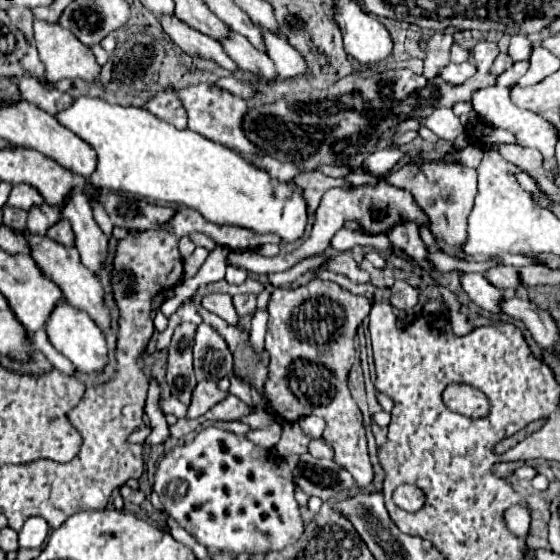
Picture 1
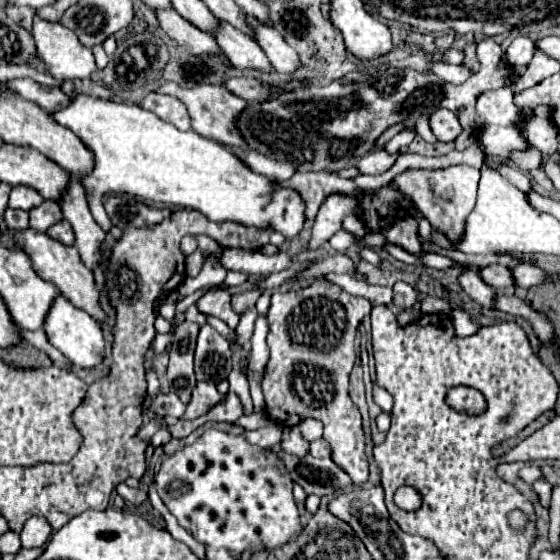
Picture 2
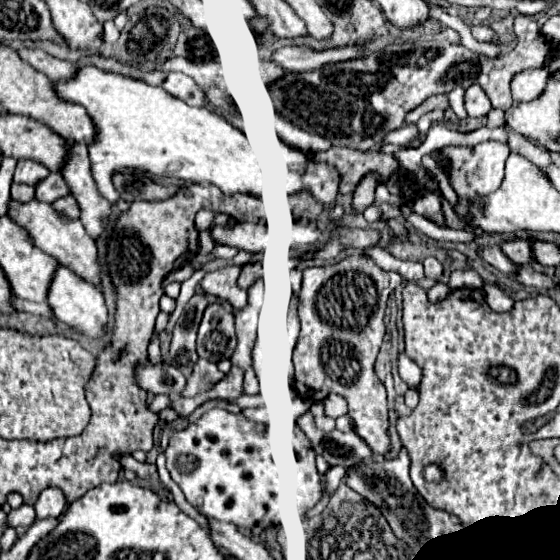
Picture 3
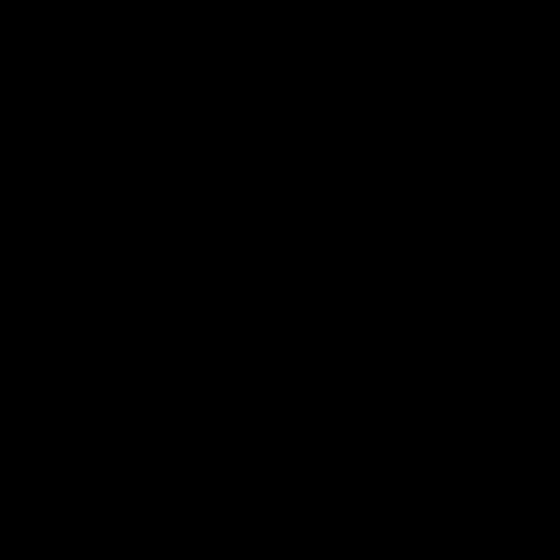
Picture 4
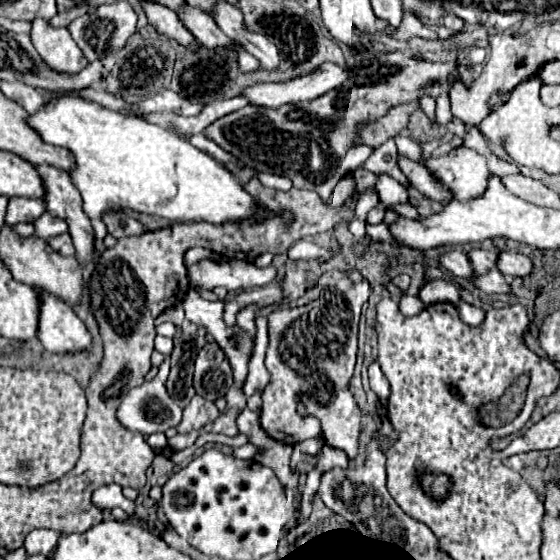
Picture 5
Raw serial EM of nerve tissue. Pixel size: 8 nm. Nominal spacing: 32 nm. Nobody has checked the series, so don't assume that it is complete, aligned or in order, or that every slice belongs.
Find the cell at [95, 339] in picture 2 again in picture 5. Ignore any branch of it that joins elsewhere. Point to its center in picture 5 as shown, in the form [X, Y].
[61, 330]

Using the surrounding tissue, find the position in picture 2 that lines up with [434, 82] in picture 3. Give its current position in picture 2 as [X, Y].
[399, 108]

